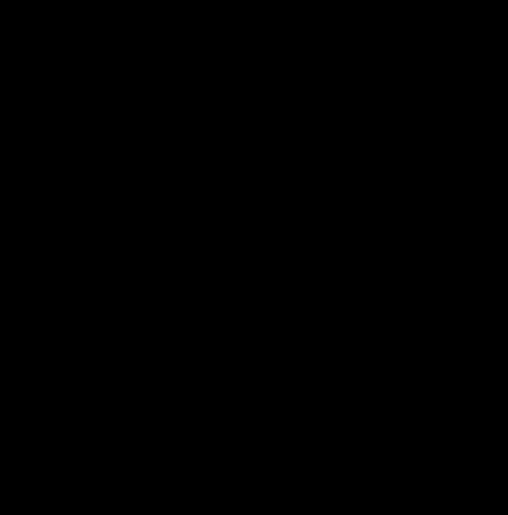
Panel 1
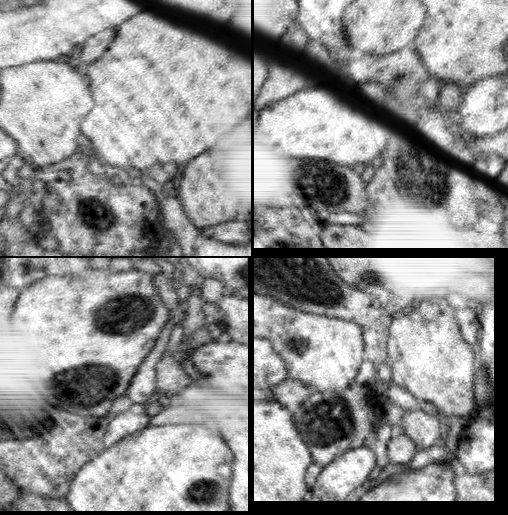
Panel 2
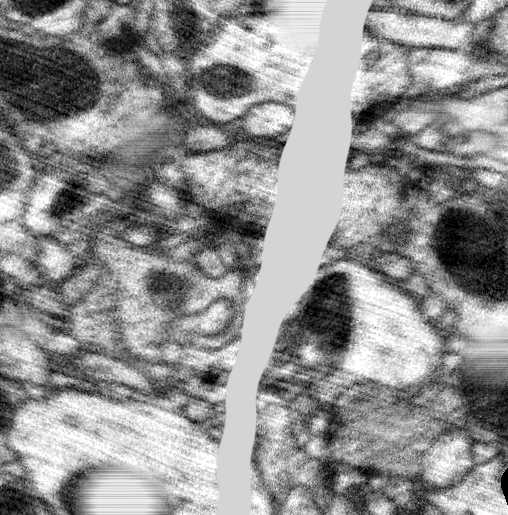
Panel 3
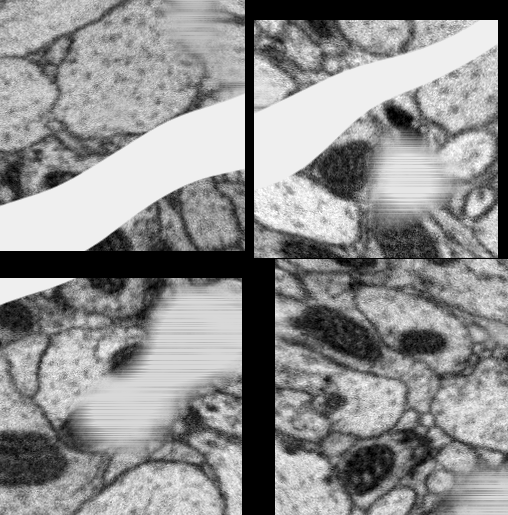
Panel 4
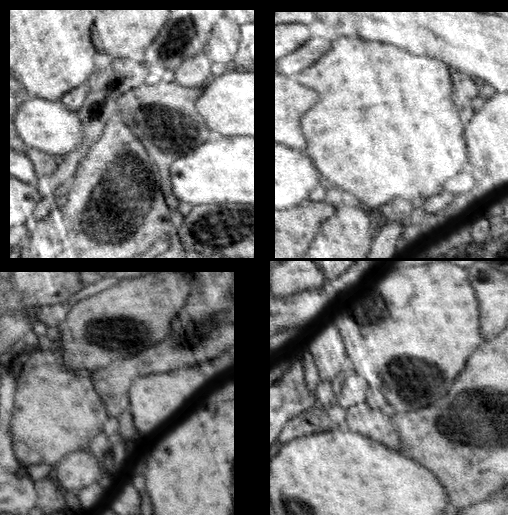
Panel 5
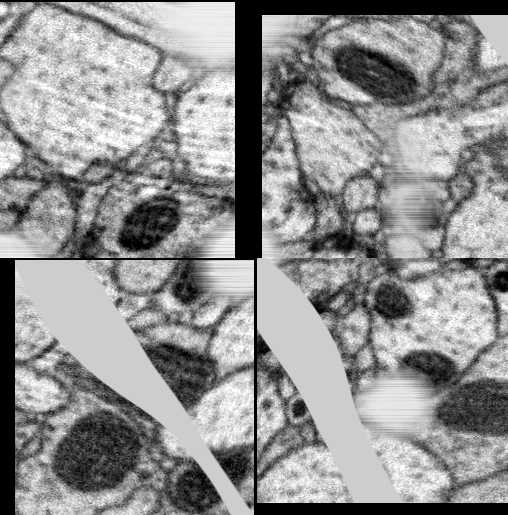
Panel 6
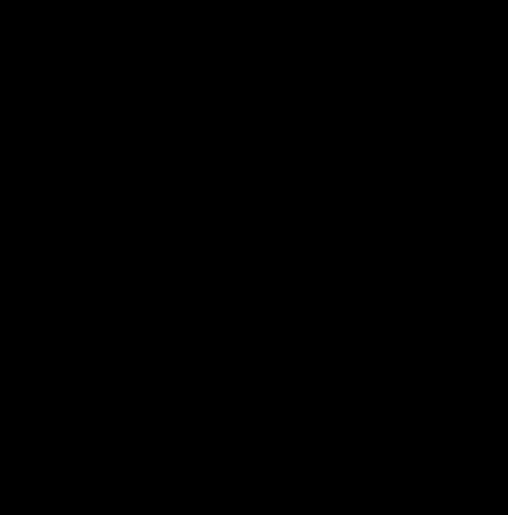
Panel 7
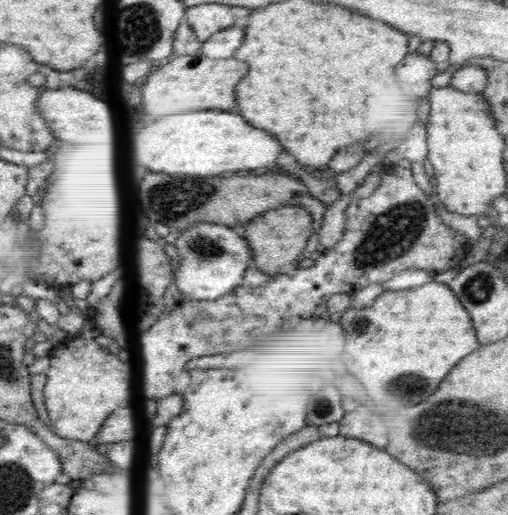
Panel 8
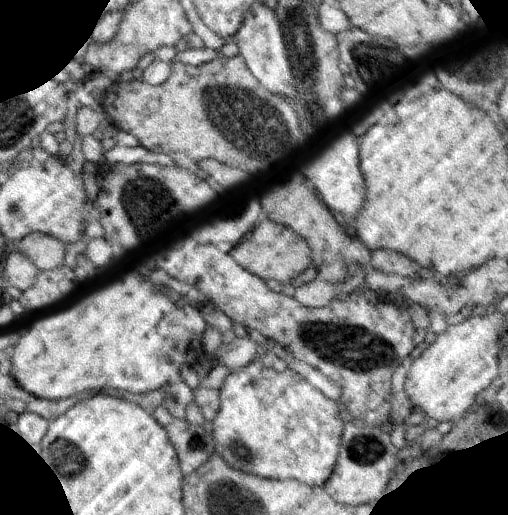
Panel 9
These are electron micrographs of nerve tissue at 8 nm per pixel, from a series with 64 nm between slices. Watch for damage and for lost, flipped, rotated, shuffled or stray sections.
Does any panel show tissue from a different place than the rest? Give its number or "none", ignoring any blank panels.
3

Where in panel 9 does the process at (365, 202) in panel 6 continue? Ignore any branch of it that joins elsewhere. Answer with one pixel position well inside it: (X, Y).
(45, 252)

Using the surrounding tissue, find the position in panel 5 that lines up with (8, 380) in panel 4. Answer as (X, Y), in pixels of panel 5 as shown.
(507, 324)

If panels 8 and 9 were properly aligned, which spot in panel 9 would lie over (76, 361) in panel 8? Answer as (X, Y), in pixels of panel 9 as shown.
(60, 176)

